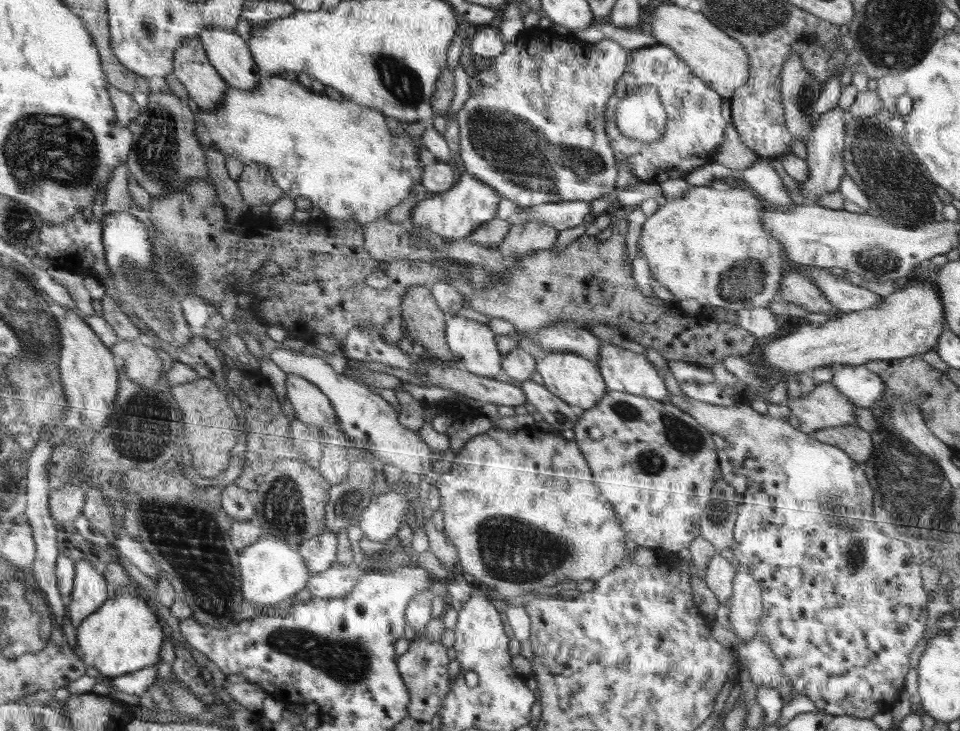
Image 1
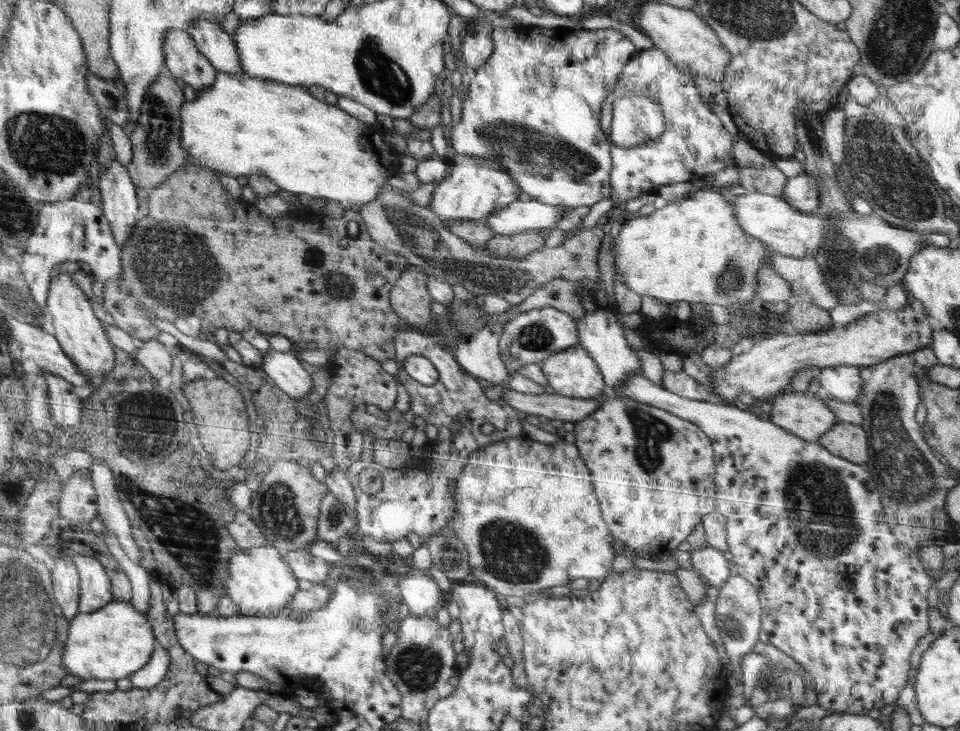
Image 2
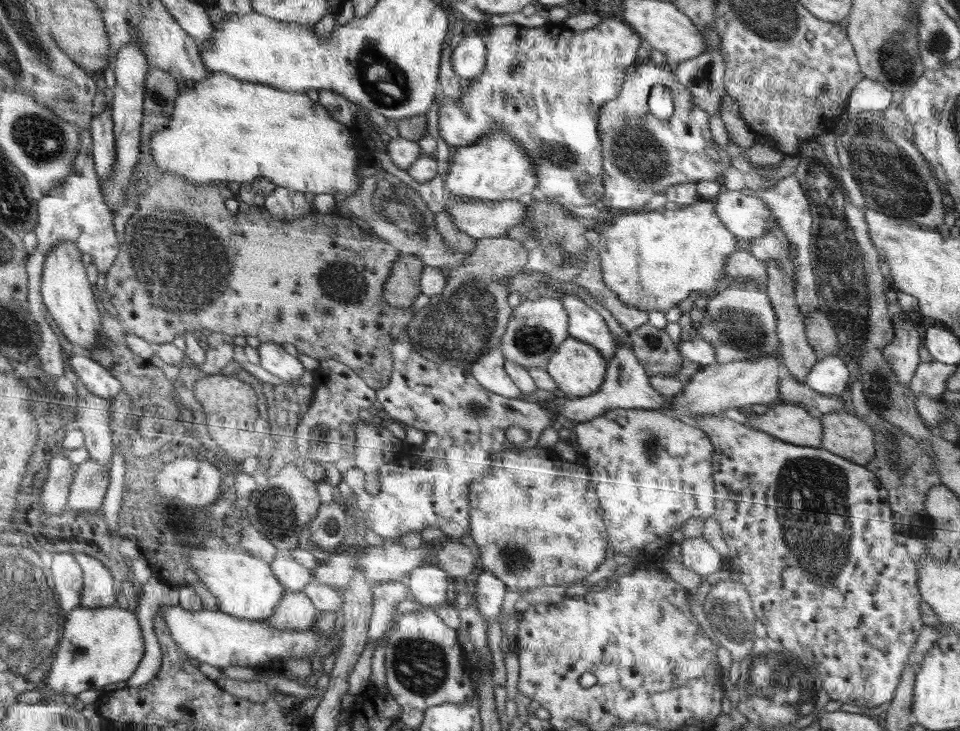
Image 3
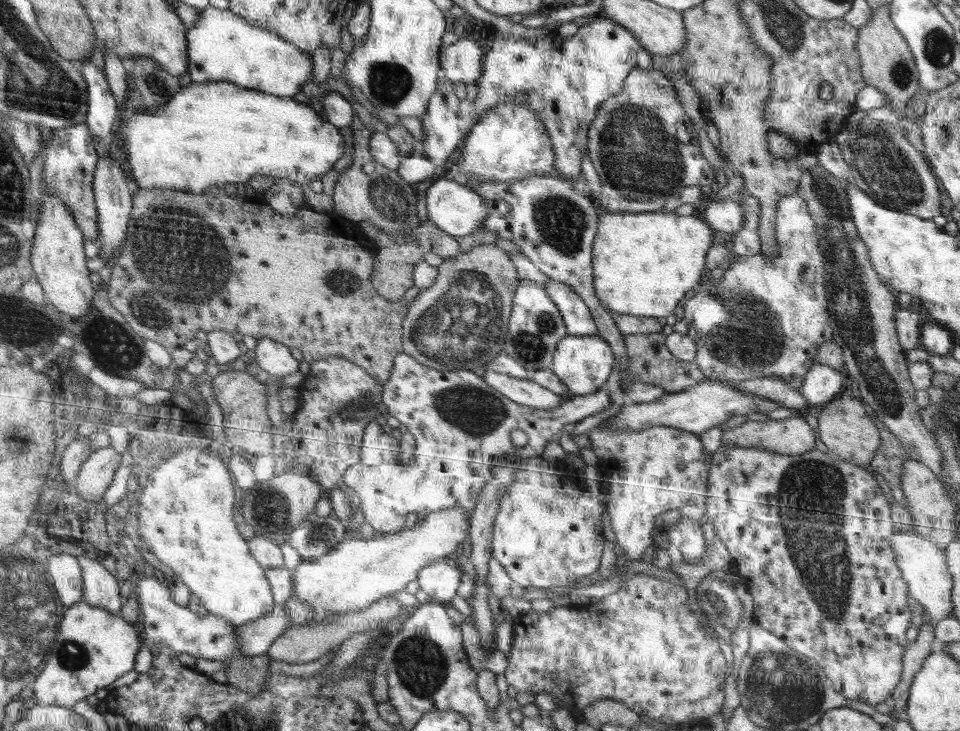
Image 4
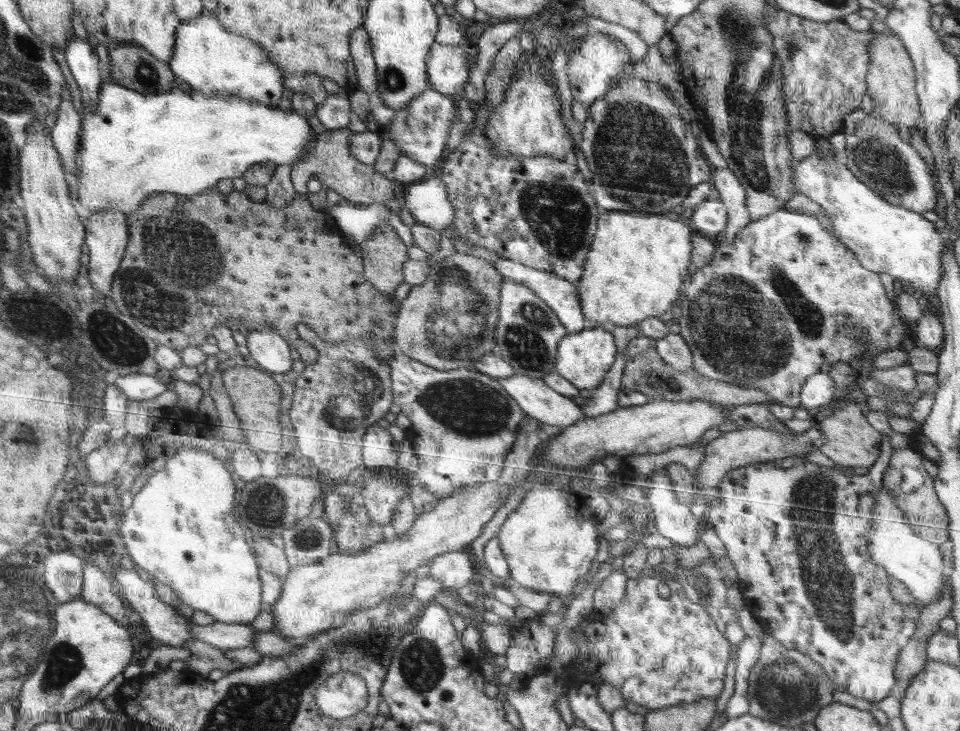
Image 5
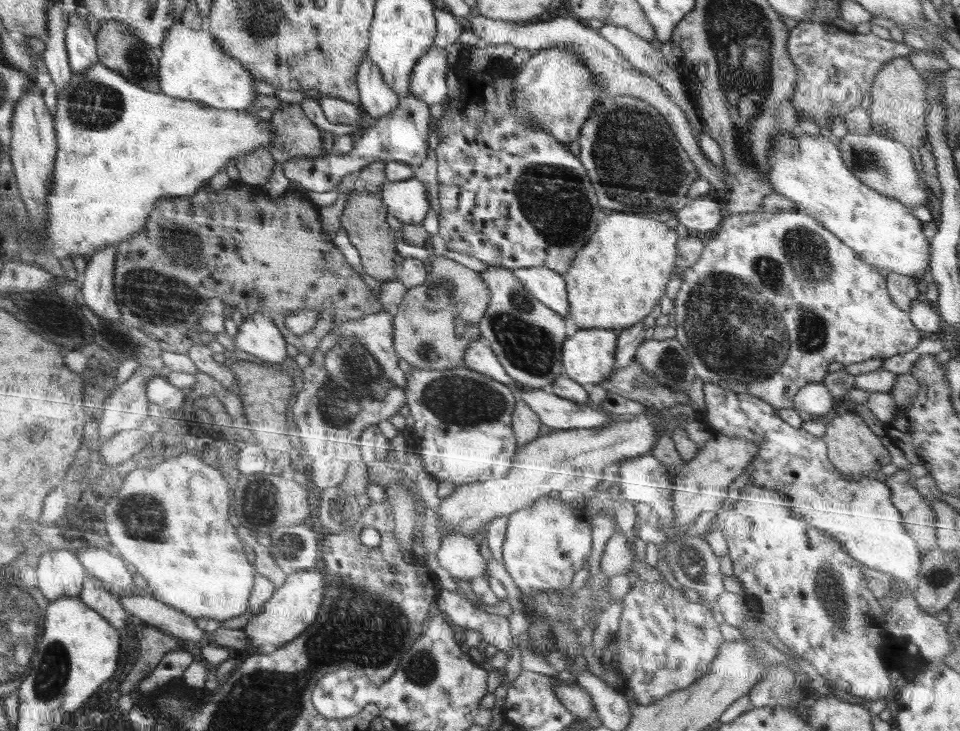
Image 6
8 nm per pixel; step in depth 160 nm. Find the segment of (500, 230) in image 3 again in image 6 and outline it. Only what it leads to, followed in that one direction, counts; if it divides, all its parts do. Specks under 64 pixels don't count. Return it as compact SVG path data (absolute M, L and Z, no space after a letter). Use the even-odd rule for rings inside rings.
M414 177L400 182L386 182L378 194L388 205L388 212L404 225L422 224L426 213L432 209L424 184Z

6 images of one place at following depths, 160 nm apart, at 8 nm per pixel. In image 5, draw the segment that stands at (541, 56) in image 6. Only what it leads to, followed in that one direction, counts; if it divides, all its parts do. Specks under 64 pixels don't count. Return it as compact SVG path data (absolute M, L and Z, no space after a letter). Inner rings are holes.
M534 57L527 65L521 64L517 76L505 92L504 100L487 118L487 138L492 152L497 155L526 158L548 155L562 160L568 152L575 150L576 144L563 122L556 83L549 77L550 60Z

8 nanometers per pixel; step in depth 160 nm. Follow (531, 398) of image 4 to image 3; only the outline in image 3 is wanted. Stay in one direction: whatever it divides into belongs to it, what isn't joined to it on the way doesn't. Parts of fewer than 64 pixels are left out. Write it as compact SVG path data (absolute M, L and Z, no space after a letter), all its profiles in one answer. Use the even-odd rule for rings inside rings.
M499 344L472 361L469 371L484 388L491 389L500 396L524 398L525 394L519 389L519 385L508 378L507 372L504 372L504 357Z

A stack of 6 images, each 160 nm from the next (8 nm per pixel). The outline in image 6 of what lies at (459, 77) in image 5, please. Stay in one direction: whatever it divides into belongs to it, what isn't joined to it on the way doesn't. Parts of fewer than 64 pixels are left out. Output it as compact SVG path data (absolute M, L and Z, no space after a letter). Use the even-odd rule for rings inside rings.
M432 46L412 69L409 94L419 96L428 106L442 103L448 97L446 72L454 67L448 63L446 56L444 48Z

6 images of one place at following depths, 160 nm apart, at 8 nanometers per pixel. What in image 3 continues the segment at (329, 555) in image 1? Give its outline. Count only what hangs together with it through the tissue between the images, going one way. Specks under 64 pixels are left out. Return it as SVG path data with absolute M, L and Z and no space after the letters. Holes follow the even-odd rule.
M288 550L278 551L270 565L287 593L303 591L307 584L315 580L313 570L300 565Z

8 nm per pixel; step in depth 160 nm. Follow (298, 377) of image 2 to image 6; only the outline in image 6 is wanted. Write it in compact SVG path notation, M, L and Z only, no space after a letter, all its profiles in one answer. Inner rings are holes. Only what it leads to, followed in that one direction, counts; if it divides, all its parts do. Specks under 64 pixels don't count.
M265 314L244 316L234 343L239 353L248 352L266 364L282 364L286 358L286 342L271 316Z

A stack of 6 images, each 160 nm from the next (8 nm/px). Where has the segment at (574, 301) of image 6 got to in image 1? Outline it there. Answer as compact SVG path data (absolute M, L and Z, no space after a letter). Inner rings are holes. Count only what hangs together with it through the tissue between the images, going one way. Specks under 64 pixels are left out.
M731 180L729 183L731 188L728 191L718 191L711 186L696 186L692 187L684 196L666 201L654 214L646 219L641 230L641 236L637 242L637 248L644 254L651 278L655 278L662 286L665 286L678 302L692 298L692 300L697 300L702 305L718 306L718 308L725 308L728 311L750 310L756 307L766 308L775 298L775 294L780 286L782 273L790 265L785 260L784 249L778 242L778 239L774 238L761 223L761 210L765 201L743 181Z

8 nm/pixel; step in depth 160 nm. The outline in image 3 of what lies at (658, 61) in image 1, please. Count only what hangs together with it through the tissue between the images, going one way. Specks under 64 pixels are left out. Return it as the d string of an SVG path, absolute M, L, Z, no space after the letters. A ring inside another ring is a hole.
M650 60L629 66L618 96L601 107L597 119L603 156L605 193L602 201L605 209L644 210L652 196L663 194L671 186L720 180L723 172L732 165L727 152L712 140L709 117L696 106L692 93L676 80L667 63L656 65ZM654 85L664 85L672 93L673 114L670 119L656 119L648 109L646 103ZM713 143L721 156L719 164L704 151Z

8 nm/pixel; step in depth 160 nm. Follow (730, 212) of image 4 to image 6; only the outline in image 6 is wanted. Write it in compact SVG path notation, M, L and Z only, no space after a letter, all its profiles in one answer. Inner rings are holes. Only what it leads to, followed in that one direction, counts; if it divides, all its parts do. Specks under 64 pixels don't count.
M716 195L695 198L675 211L679 224L684 224L692 234L706 237L724 218L724 210Z

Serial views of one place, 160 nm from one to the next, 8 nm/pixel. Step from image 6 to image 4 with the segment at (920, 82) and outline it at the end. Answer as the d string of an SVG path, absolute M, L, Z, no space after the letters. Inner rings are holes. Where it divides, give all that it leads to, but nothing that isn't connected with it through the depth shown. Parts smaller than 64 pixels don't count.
M890 4L872 9L872 17L864 28L858 28L856 50L861 58L861 73L866 85L875 86L894 102L892 110L905 117L904 107L919 89L915 60L906 40L892 23Z

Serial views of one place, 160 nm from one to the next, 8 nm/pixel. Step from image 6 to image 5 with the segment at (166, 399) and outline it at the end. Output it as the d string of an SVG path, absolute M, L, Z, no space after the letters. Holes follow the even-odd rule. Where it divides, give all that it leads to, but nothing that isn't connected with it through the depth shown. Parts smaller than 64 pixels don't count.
M138 371L118 377L112 385L120 387L129 400L138 401L156 398L170 387L168 384L164 384L160 378Z

